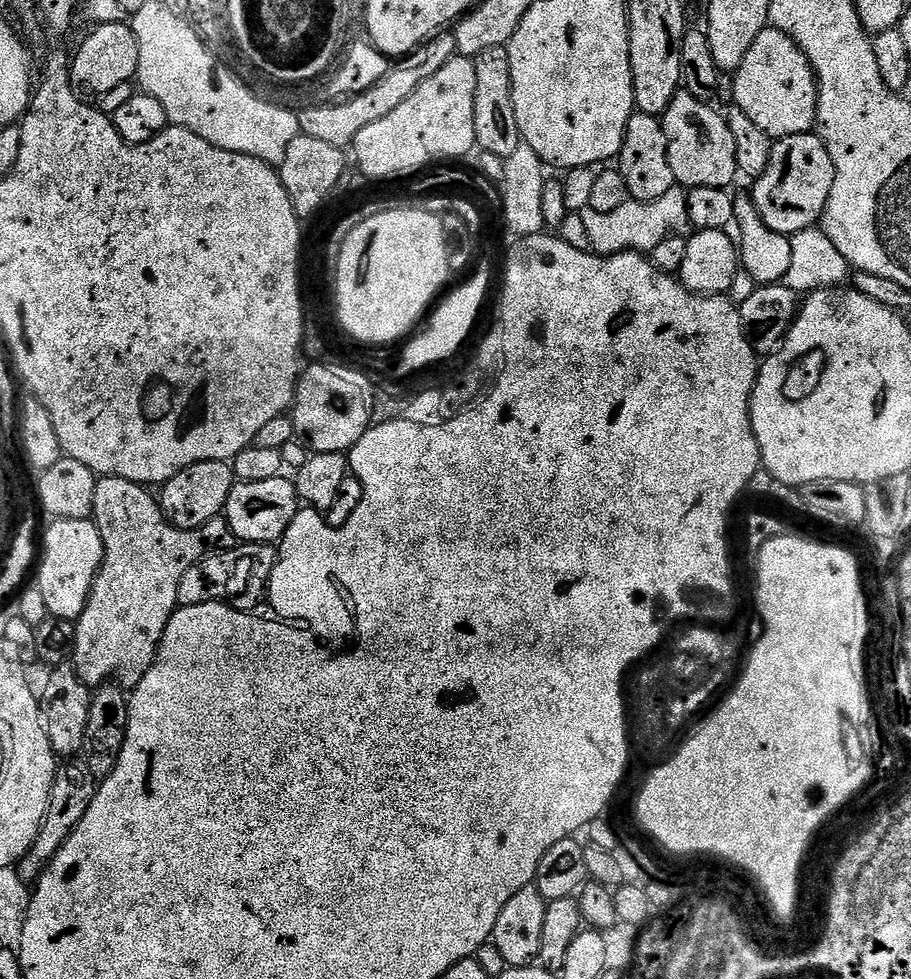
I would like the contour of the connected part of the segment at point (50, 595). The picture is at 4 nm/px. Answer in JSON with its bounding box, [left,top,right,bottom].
[34,518,104,622]

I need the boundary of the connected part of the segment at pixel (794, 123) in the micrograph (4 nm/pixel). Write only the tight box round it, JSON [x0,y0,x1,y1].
[732,26,816,136]

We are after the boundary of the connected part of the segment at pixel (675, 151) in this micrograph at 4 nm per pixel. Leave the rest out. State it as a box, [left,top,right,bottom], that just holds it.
[662,90,738,190]

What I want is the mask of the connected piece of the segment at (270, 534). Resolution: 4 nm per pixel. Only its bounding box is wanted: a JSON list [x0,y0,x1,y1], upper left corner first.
[222,474,302,545]

